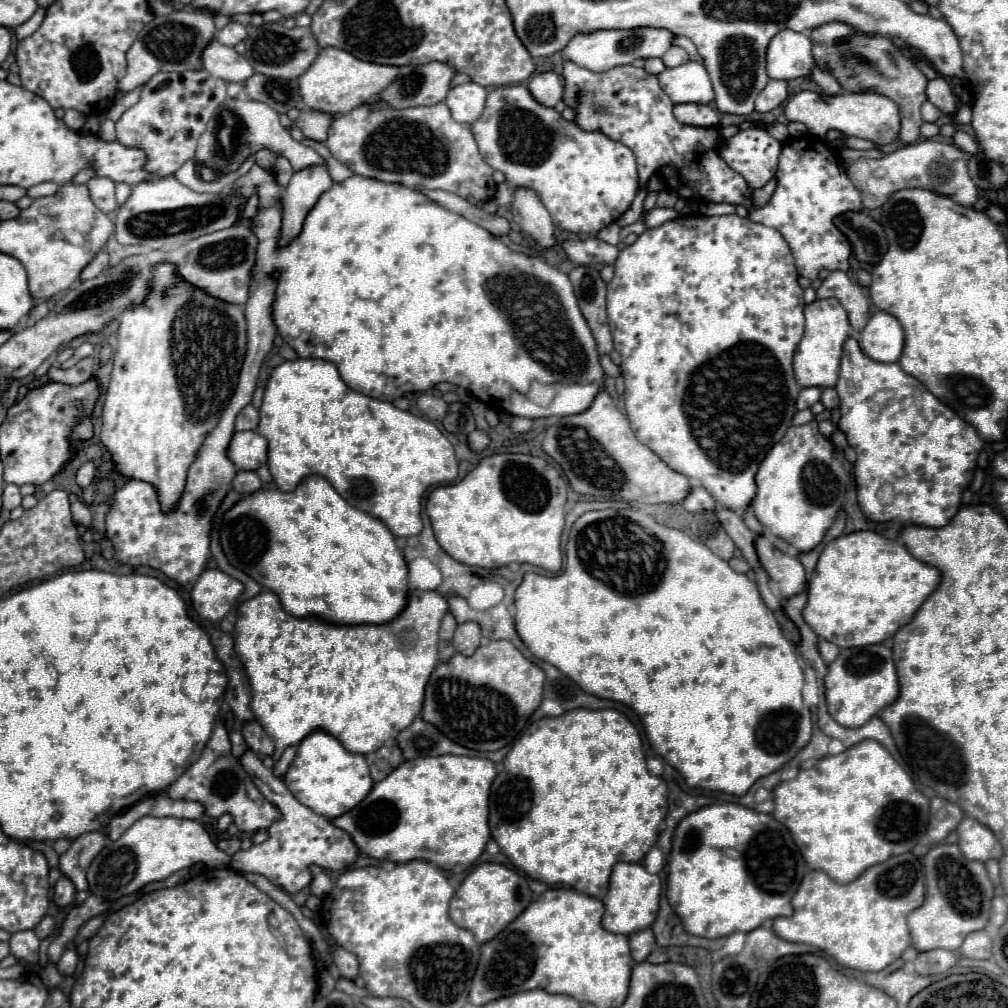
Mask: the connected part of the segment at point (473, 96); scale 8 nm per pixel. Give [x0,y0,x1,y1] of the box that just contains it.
[445,81,487,123]

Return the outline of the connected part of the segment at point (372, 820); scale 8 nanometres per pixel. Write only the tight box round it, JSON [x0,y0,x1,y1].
[333,755,495,873]

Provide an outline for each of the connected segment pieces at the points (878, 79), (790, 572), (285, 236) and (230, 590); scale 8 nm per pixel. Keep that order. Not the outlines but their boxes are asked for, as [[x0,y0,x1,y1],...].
[[809,23,927,143],[755,535,805,601],[277,165,333,247],[191,569,243,621]]

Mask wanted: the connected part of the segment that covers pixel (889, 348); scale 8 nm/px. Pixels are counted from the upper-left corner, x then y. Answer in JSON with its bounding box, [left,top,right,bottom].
[859,311,903,363]

